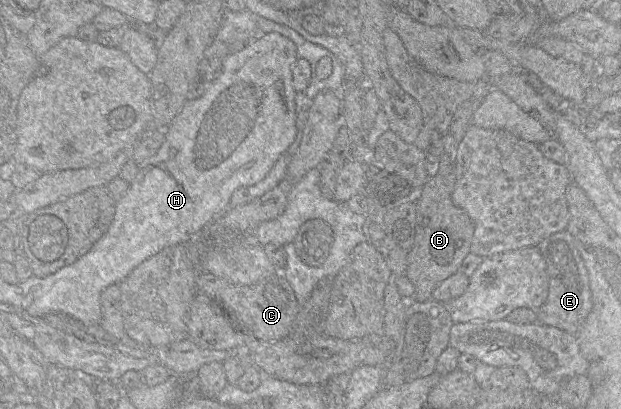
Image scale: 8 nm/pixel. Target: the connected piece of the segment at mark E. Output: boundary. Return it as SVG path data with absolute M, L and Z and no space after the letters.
M565 229L551 234L537 245L546 263L549 279L546 302L537 310L537 322L576 334L592 308L592 294L585 264L573 236Z

